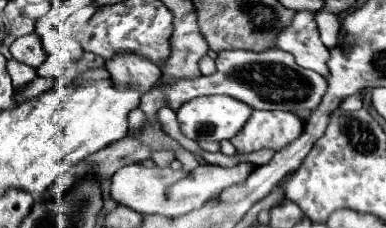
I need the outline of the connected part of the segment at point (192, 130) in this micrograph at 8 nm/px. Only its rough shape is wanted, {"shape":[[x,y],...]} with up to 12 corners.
{"shape":[[202,96],[178,110],[188,138],[220,142],[238,134],[252,106]]}

